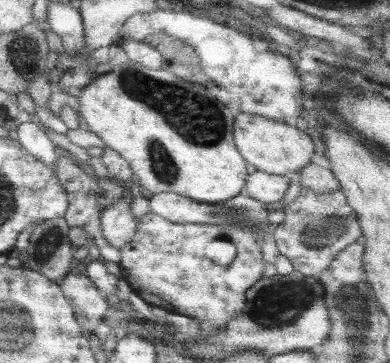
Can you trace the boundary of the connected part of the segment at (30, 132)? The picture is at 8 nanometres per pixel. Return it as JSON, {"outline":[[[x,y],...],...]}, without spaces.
{"outline":[[[32,121],[21,123],[17,126],[17,141],[21,148],[41,161],[45,167],[49,167],[56,175],[57,159],[59,156],[55,153],[55,145],[47,136],[47,133],[41,127]]]}

